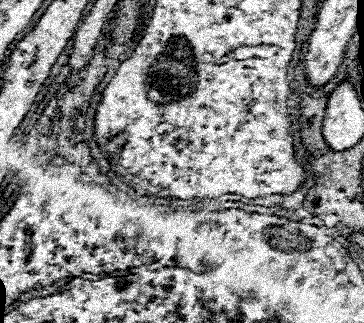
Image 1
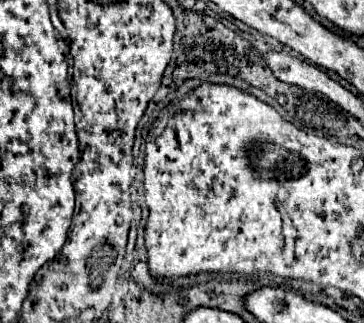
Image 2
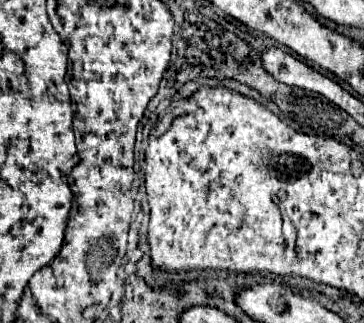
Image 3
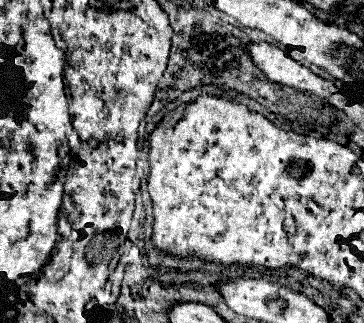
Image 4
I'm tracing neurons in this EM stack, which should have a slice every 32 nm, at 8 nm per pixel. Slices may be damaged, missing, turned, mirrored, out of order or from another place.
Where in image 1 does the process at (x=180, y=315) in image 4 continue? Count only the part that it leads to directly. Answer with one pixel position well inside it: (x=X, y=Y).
(x=345, y=123)

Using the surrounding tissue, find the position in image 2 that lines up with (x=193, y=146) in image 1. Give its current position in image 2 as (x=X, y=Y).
(x=194, y=179)

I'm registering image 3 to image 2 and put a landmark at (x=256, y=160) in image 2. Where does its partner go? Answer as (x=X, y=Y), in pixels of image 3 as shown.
(x=256, y=160)

